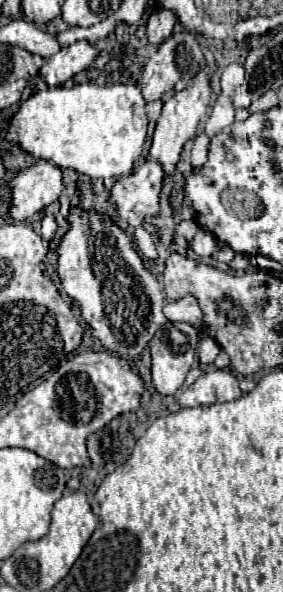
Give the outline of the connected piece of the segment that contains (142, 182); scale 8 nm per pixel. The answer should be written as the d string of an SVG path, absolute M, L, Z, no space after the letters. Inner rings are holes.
M148 157L146 163L140 165L134 173L120 177L120 179L112 185L110 195L108 195L108 199L110 199L110 203L114 205L116 213L118 213L124 221L128 221L128 225L134 227L134 237L138 251L140 251L142 257L146 257L146 259L150 259L150 261L156 261L156 259L158 259L158 251L156 251L156 245L154 245L150 233L142 227L142 221L144 221L144 217L154 215L154 213L158 211L158 197L160 197L160 191L162 191L162 179L164 179L164 171L162 171L160 163L154 161L152 157Z

